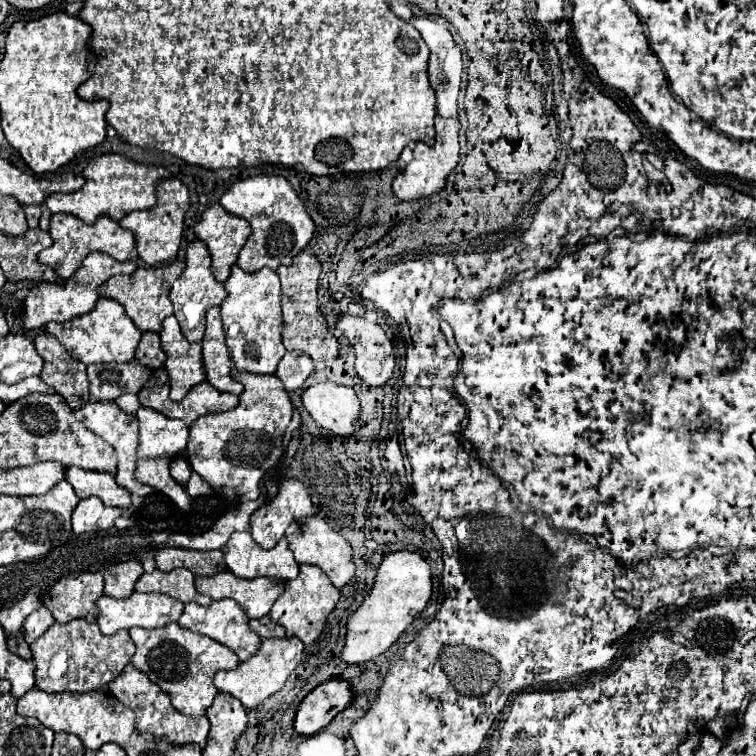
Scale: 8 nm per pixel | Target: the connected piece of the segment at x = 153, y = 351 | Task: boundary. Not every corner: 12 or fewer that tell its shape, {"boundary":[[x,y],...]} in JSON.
{"boundary":[[143,332],[135,360],[151,370],[163,366],[159,334]]}

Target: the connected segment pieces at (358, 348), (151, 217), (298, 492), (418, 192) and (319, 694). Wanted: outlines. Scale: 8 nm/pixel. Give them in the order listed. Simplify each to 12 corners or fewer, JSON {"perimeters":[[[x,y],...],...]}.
{"perimeters":[[[341,314],[335,328],[355,350],[355,370],[385,386],[395,368],[377,316]],[[177,178],[157,186],[151,210],[119,224],[135,234],[139,258],[173,258],[183,236],[189,192]],[[281,478],[277,496],[253,512],[251,536],[273,548],[313,504],[299,480]],[[435,118],[435,144],[416,143],[393,180],[401,200],[443,190],[459,162],[459,120]],[[341,680],[315,686],[299,704],[293,730],[311,736],[351,704]]]}

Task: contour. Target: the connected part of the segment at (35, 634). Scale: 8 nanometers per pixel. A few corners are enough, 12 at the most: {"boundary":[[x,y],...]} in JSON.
{"boundary":[[45,606],[31,612],[23,624],[29,642],[39,638],[53,622]]}

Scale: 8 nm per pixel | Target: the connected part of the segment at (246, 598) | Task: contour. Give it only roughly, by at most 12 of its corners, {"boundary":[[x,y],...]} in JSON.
{"boundary":[[229,570],[197,576],[213,600],[233,598],[249,618],[269,614],[285,582]]}

